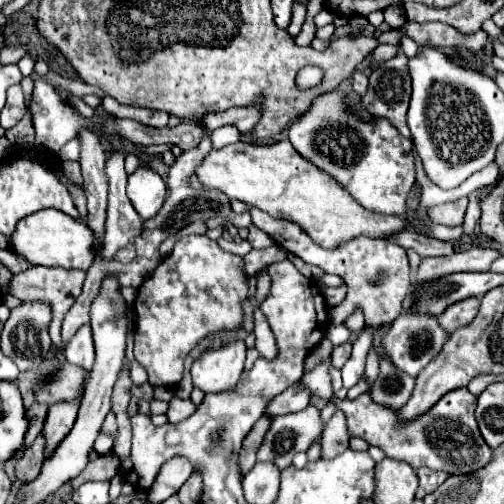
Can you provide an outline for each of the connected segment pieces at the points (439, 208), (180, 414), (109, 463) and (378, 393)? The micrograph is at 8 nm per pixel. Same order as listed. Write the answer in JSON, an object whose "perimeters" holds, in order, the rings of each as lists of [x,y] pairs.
{"perimeters":[[[[462,197],[462,199],[452,201],[452,203],[436,205],[436,207],[430,207],[430,209],[428,209],[428,217],[430,217],[434,223],[460,225],[460,223],[464,221],[466,205],[468,205],[468,197]]],[[[172,397],[170,401],[170,409],[168,409],[168,421],[170,423],[180,423],[184,419],[188,419],[192,413],[196,411],[196,405],[190,399],[180,399],[180,397]]],[[[114,453],[98,457],[98,459],[94,459],[94,461],[90,461],[86,465],[84,473],[80,473],[76,479],[72,479],[72,487],[78,489],[82,483],[88,483],[88,481],[112,479],[116,475],[116,471],[118,471],[118,465],[120,465],[120,459]]],[[[388,359],[380,361],[380,375],[372,387],[372,399],[382,405],[400,409],[414,389],[414,377],[396,369]]]]}

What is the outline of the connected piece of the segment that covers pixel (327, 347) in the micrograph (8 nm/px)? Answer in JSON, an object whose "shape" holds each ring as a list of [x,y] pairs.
{"shape":[[[324,339],[324,341],[320,341],[320,345],[306,357],[306,365],[304,365],[304,373],[310,373],[316,365],[322,365],[328,357],[330,357],[330,353],[332,353],[332,343],[328,341],[328,339]]]}

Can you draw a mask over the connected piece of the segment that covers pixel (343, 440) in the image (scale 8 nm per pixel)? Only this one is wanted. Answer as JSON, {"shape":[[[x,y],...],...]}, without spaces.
{"shape":[[[338,409],[332,419],[326,423],[322,439],[320,439],[320,447],[322,447],[322,459],[334,459],[336,455],[344,453],[344,449],[348,449],[348,427],[346,427],[346,417],[344,413]]]}

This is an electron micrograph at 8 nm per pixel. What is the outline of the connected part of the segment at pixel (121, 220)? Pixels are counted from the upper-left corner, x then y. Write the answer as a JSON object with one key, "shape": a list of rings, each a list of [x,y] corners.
{"shape":[[[114,151],[106,161],[108,175],[108,215],[104,231],[104,251],[102,257],[108,261],[112,255],[126,247],[138,233],[142,233],[142,219],[134,211],[130,199],[126,197],[126,171],[124,171],[124,151]]]}

